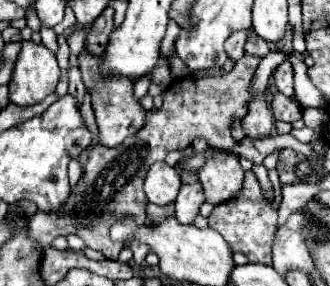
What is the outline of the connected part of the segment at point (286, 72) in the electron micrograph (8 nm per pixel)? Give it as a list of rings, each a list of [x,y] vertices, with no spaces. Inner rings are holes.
[[[282,62],[274,70],[272,82],[278,88],[278,92],[282,92],[284,96],[292,96],[294,94],[294,86],[292,86],[292,66],[290,66],[290,62]]]

